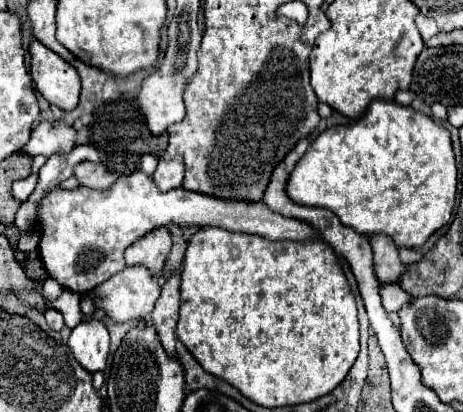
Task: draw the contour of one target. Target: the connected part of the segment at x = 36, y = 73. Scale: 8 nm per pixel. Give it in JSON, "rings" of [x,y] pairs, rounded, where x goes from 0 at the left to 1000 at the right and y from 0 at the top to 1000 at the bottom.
{"rings":[[[86,100],[65,109],[65,177],[86,231],[134,269],[156,269],[173,235],[173,187],[156,158],[143,158],[134,138],[108,129]]]}

